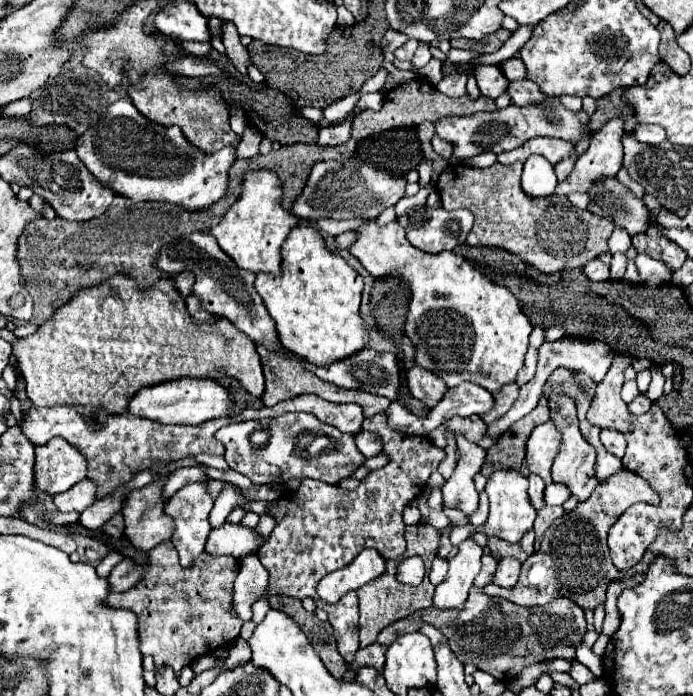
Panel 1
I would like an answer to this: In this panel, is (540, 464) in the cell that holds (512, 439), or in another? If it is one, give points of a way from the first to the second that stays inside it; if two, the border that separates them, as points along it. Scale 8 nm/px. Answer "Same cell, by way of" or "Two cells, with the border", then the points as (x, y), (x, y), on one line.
Two cells, with the border (525, 463), (526, 443), (528, 442), (530, 435), (534, 432), (534, 429), (538, 427), (538, 425), (547, 423), (549, 420), (551, 420)

